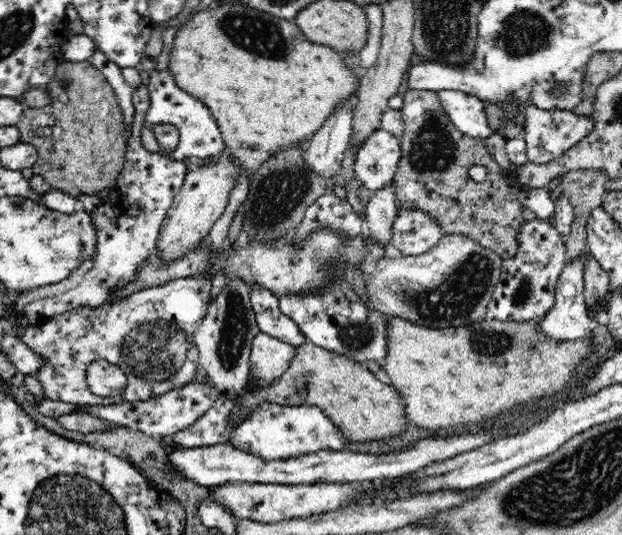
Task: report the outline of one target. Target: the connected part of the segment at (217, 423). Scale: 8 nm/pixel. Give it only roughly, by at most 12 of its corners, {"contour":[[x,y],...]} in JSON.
{"contour":[[217,394],[195,424],[171,438],[181,448],[227,443],[240,398]]}

